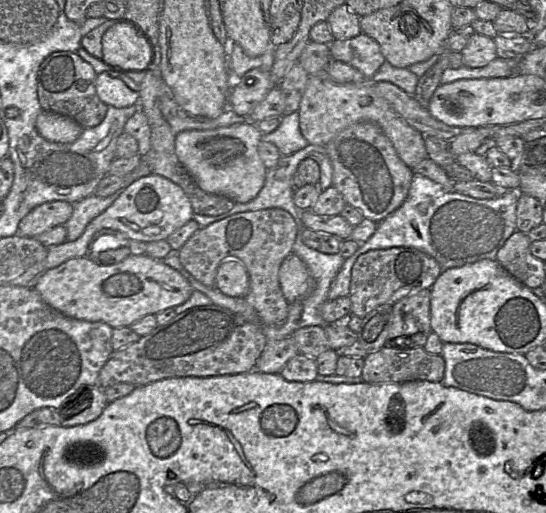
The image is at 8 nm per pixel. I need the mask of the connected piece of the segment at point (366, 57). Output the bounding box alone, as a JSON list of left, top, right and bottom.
[329,33,386,80]

